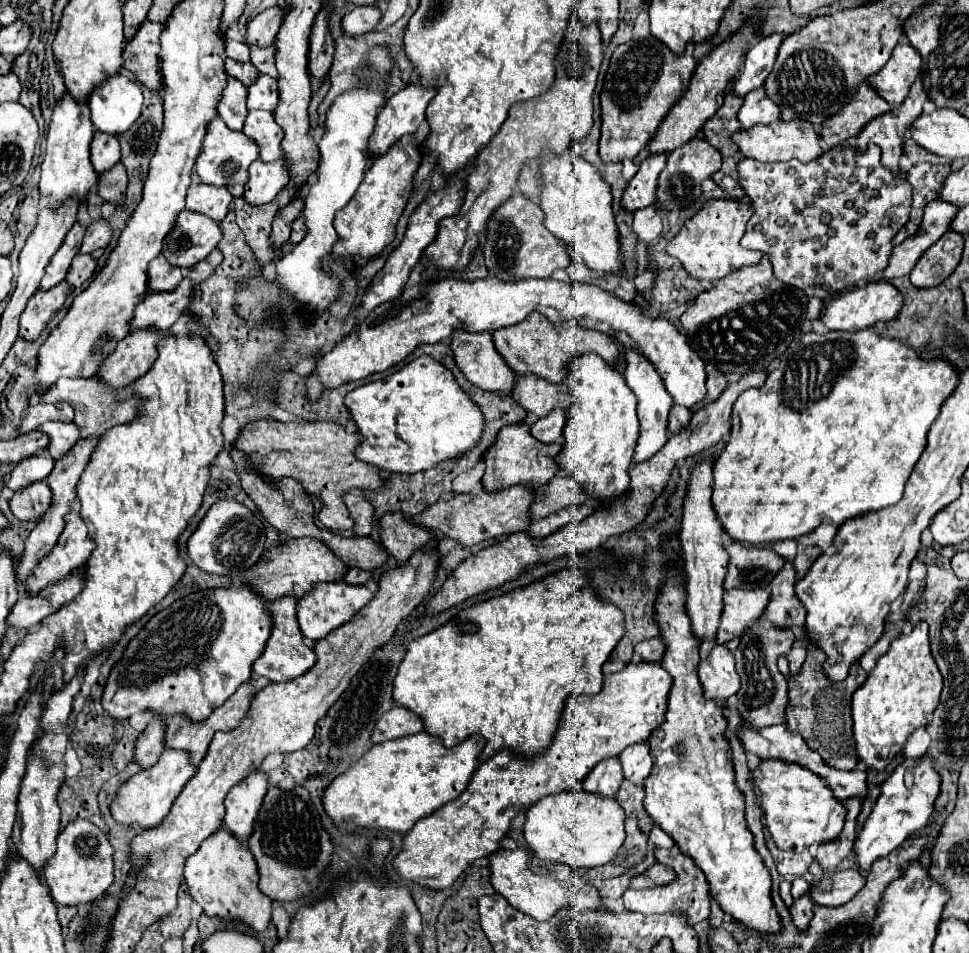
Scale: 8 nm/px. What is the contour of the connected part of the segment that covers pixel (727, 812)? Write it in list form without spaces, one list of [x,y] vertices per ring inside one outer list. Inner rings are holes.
[[[676,571],[670,573],[656,601],[656,607],[658,607],[656,617],[662,631],[662,639],[666,643],[666,653],[660,665],[674,677],[674,683],[668,695],[666,721],[658,729],[654,729],[654,733],[648,739],[654,767],[644,783],[644,809],[654,819],[654,823],[662,827],[662,831],[666,831],[674,841],[678,841],[678,847],[684,853],[688,853],[696,865],[700,865],[700,869],[704,871],[710,883],[710,893],[718,901],[724,913],[732,915],[746,929],[754,929],[758,933],[780,933],[782,921],[770,897],[772,879],[762,857],[754,847],[752,833],[744,819],[744,795],[738,789],[734,779],[732,751],[724,735],[728,721],[722,713],[722,707],[714,701],[706,701],[702,695],[702,685],[698,679],[698,661],[700,661],[698,641],[692,635],[690,617],[686,615],[686,609],[684,609],[686,595],[684,595],[684,589],[680,587],[680,581],[682,577]]]

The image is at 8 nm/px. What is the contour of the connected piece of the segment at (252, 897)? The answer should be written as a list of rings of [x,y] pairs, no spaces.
[[[218,829],[212,837],[208,837],[200,845],[200,849],[192,857],[188,857],[184,877],[192,899],[202,907],[202,911],[208,917],[218,917],[220,921],[228,921],[228,923],[242,923],[256,933],[268,929],[272,921],[272,899],[258,889],[258,869],[256,869],[254,855],[250,853],[248,845],[240,845],[238,841],[234,841],[234,837],[226,829]]]

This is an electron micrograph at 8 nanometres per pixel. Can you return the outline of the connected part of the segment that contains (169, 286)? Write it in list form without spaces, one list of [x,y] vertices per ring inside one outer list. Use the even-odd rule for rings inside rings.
[[[158,255],[150,267],[148,267],[148,285],[152,293],[160,293],[160,291],[174,291],[178,287],[178,283],[184,279],[182,269],[172,267],[164,255]]]

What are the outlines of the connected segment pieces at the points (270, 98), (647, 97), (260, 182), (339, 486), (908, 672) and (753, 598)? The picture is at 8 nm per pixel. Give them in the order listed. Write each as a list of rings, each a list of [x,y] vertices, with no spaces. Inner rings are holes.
[[[260,75],[248,89],[248,109],[274,111],[278,105],[278,81],[274,77]]]
[[[652,39],[630,41],[618,45],[612,53],[604,87],[600,95],[602,103],[602,137],[600,137],[600,159],[608,163],[622,163],[624,159],[634,161],[640,151],[648,147],[658,125],[666,113],[674,107],[684,91],[688,89],[690,77],[696,69],[692,57],[694,45],[688,45],[684,55],[674,57],[664,43]]]
[[[282,157],[272,163],[256,159],[250,165],[250,179],[244,187],[244,197],[252,205],[270,203],[286,187],[286,181],[290,181],[290,173],[286,173],[286,161],[282,161]]]
[[[254,421],[240,433],[234,445],[250,457],[260,473],[272,479],[294,477],[304,485],[306,493],[322,497],[324,509],[318,519],[332,531],[344,531],[352,529],[354,521],[350,520],[346,505],[342,505],[342,493],[378,491],[378,485],[382,485],[380,469],[374,469],[374,465],[366,465],[354,457],[358,441],[362,441],[358,431],[348,433],[338,423],[298,425],[282,421]]]
[[[922,621],[912,629],[910,635],[900,635],[890,649],[876,661],[876,667],[868,673],[866,683],[854,693],[852,699],[852,719],[854,719],[854,741],[856,741],[856,753],[860,763],[866,769],[882,771],[886,765],[904,751],[908,737],[920,729],[926,727],[926,715],[934,713],[942,691],[942,675],[930,655],[930,643],[928,643],[928,625]]]
[[[730,589],[724,593],[724,611],[718,627],[718,643],[728,643],[740,637],[750,625],[760,619],[768,607],[770,593],[764,589]]]

